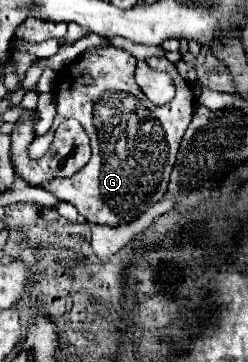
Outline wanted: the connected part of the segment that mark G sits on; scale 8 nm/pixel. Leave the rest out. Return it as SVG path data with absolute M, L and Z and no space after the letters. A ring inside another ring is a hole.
M118 47L84 51L76 61L76 67L82 73L70 79L70 87L62 91L56 83L54 97L58 99L58 109L52 129L56 129L64 119L80 121L90 137L92 159L70 178L48 181L44 189L52 191L58 199L72 203L88 223L110 227L130 223L156 205L168 185L168 175L172 171L180 139L192 119L196 101L188 81L166 57L152 57L148 65L174 79L176 97L170 103L154 105L148 101L134 79L136 59Z

